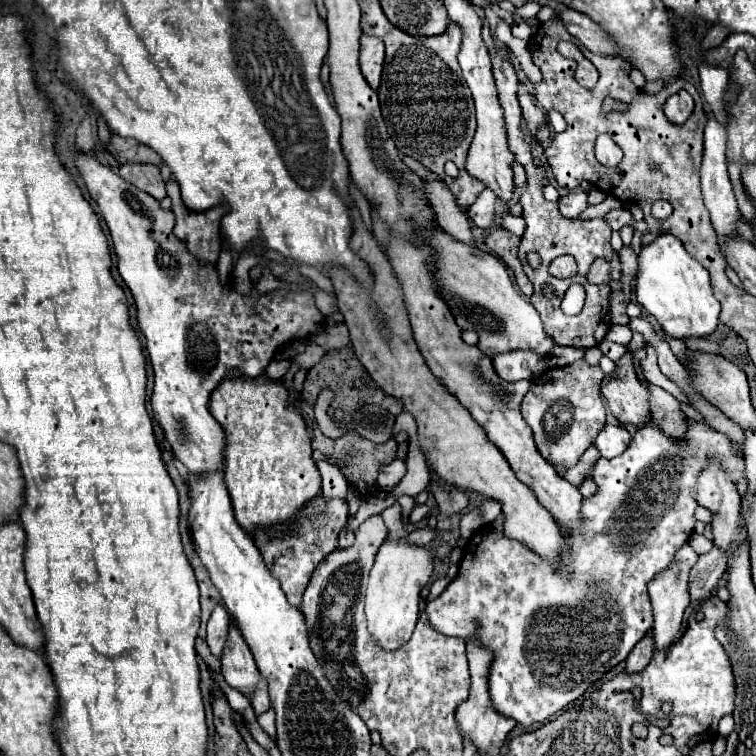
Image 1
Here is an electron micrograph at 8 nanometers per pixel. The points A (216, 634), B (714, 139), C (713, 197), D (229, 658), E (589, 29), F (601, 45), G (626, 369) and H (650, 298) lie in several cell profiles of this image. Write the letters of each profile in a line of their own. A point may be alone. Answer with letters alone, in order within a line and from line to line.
A
B C
D
E F
G
H

